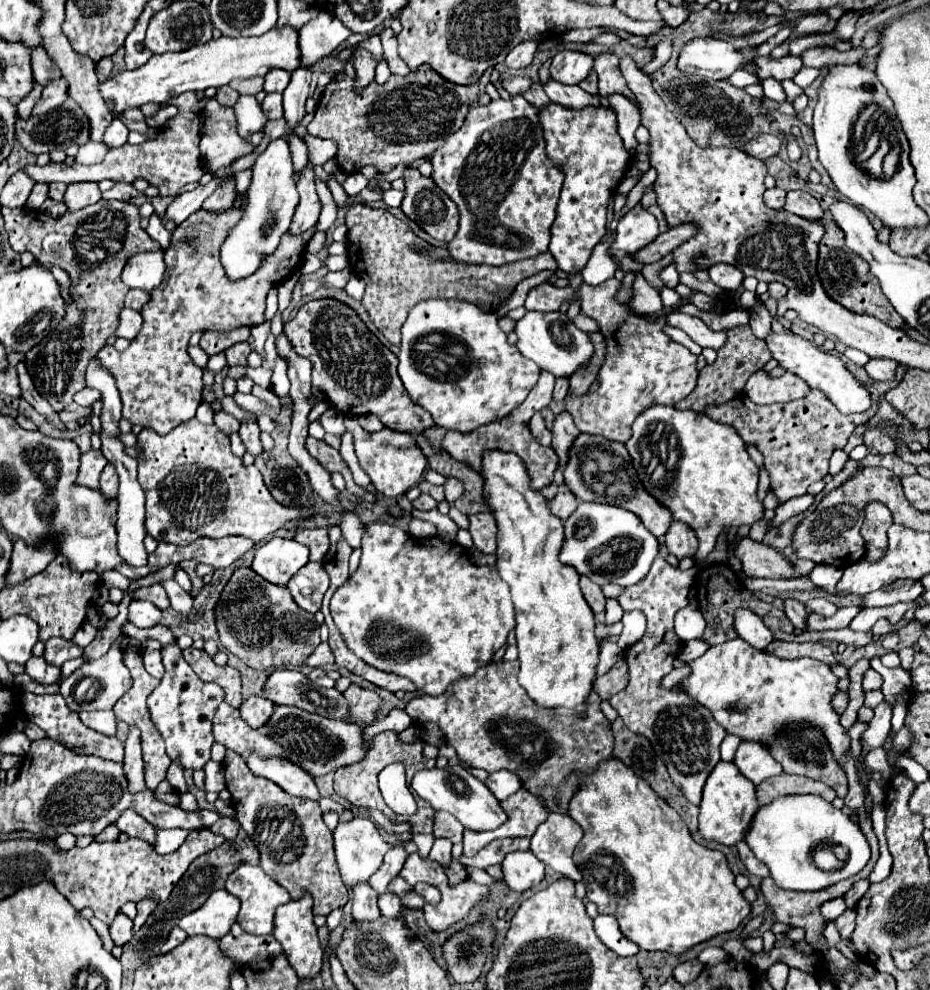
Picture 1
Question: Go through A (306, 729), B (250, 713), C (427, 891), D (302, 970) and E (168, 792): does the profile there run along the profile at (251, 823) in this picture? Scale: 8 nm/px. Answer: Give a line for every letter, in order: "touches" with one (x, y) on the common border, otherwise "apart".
A: touches (236, 752)
B: apart
C: apart
D: touches (309, 895)
E: apart

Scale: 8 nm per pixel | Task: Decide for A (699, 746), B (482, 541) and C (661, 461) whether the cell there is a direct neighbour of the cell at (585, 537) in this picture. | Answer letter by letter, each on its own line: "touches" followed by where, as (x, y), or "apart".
A: touches (646, 575)
B: apart
C: apart

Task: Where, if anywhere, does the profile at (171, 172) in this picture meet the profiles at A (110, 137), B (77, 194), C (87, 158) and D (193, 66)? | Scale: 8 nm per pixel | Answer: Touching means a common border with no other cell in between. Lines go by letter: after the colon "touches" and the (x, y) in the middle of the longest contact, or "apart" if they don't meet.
A: touches (119, 146)
B: touches (83, 181)
C: touches (94, 163)
D: touches (180, 95)

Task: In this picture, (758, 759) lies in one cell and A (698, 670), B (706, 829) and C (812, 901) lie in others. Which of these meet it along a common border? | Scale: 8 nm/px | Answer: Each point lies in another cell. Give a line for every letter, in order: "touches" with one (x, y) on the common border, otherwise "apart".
A: touches (756, 742)
B: touches (743, 774)
C: apart

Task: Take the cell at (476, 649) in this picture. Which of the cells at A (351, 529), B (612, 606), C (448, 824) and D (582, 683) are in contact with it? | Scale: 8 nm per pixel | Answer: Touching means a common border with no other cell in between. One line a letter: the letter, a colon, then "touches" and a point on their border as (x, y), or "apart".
A: touches (361, 540)
B: apart
C: apart
D: touches (514, 610)

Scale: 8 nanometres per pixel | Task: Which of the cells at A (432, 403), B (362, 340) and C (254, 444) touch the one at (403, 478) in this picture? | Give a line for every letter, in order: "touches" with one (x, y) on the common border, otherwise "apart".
A: apart
B: touches (397, 430)
C: apart

